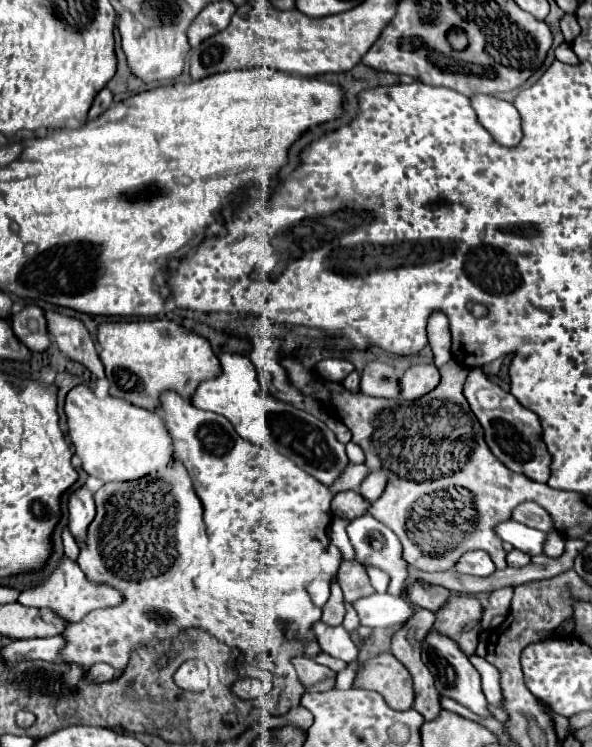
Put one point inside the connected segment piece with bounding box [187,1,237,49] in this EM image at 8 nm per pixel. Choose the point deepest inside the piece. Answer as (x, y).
(214, 17)

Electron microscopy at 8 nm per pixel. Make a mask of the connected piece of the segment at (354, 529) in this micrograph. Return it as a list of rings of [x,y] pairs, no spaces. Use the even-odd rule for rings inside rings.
[[[369,513],[357,517],[349,523],[347,525],[347,535],[349,535],[349,541],[355,549],[355,559],[365,567],[377,567],[377,569],[389,573],[389,577],[391,577],[389,593],[391,595],[401,595],[405,581],[409,579],[409,573],[407,573],[407,563],[401,557],[401,543],[397,539],[397,535],[387,525],[383,525],[381,521],[377,521]]]

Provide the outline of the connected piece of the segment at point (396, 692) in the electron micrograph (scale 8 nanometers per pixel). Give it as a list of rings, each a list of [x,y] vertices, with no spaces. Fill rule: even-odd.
[[[383,653],[365,663],[355,679],[355,687],[381,693],[391,709],[405,711],[413,707],[411,675],[391,653]]]

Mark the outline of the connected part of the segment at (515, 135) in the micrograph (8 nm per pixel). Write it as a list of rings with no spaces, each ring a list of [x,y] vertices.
[[[481,93],[471,97],[471,107],[475,109],[479,123],[493,135],[497,143],[513,147],[521,141],[521,119],[513,103]]]

